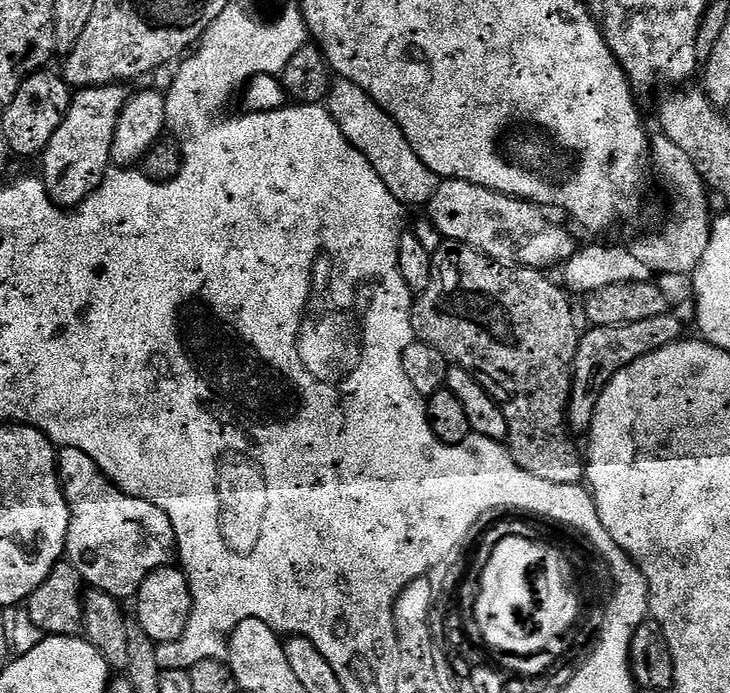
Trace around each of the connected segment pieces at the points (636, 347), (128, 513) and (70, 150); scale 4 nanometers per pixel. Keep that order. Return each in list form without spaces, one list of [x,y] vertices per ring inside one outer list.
[[[671,311],[658,314],[658,318],[646,318],[642,322],[630,322],[622,326],[589,327],[581,335],[578,350],[574,354],[572,367],[572,385],[568,403],[568,430],[573,434],[587,434],[594,422],[594,410],[602,390],[626,366],[662,346],[677,344],[685,339],[684,324]]]
[[[60,448],[56,462],[56,473],[60,476],[60,486],[70,510],[70,526],[66,534],[64,556],[67,563],[78,570],[80,579],[89,589],[116,597],[117,601],[135,597],[142,582],[154,570],[169,567],[177,559],[176,535],[170,518],[158,506],[142,498],[134,498],[120,491],[108,477],[100,472],[100,467],[82,450]]]
[[[119,83],[82,88],[73,95],[70,110],[62,118],[62,126],[54,130],[54,138],[42,153],[42,179],[49,198],[65,210],[75,210],[90,194],[94,194],[109,171],[114,130],[130,92]]]

